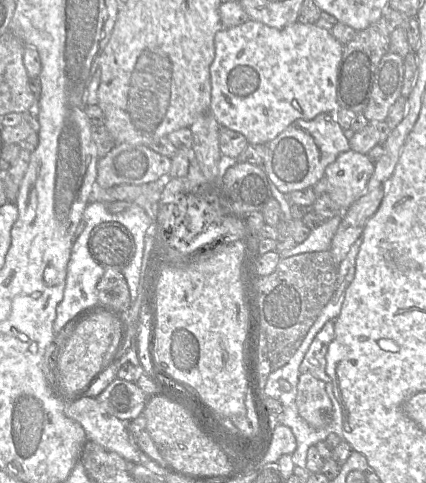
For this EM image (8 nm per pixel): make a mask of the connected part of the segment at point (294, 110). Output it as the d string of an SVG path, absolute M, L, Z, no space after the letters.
M249 19L245 23L231 28L223 28L215 34L215 58L210 66L211 80L211 103L210 112L213 114L221 127L243 134L250 144L267 145L283 132L294 121L312 120L322 113L335 113L339 107L337 102L337 84L339 77L339 66L342 59L343 47L332 33L324 28L311 23L301 23L299 21L286 26L283 29L276 29L261 22Z

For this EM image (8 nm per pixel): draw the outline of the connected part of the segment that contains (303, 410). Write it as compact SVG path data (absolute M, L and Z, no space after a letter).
M310 373L299 376L296 395L298 413L314 429L327 427L333 419L333 405L325 385Z

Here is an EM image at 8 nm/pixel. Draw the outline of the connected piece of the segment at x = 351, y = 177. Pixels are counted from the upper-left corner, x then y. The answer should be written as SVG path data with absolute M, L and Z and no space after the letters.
M349 150L325 170L329 195L341 211L347 210L366 190L375 162L368 155Z

